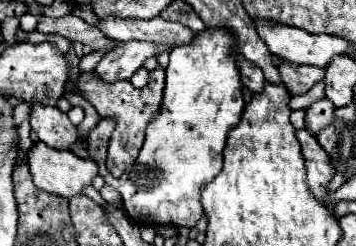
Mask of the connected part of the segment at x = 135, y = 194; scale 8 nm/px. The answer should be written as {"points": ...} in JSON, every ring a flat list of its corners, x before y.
{"points":[[208,27,204,33,196,35,196,41,192,45,182,45,182,49,172,49,170,51,170,63,166,67,166,87,164,87,164,97,162,105,152,117,152,121,146,127,146,141,144,141,144,151,138,155,136,163,124,171,122,177,112,177,106,169,106,149,110,135,116,127,114,119,102,119,96,129,92,129,84,145,98,163,98,173,104,177,104,181,114,187,124,201,124,209,128,215,138,223,138,225,178,225,192,229,204,215,202,205,200,205,200,191,208,181,212,181,220,169,222,169,222,151,226,145,228,131,240,121,242,109,244,109,244,99,242,99,242,85,240,85,240,73,236,73,236,61,232,61,232,53,236,53,236,43,234,37,220,27]]}

